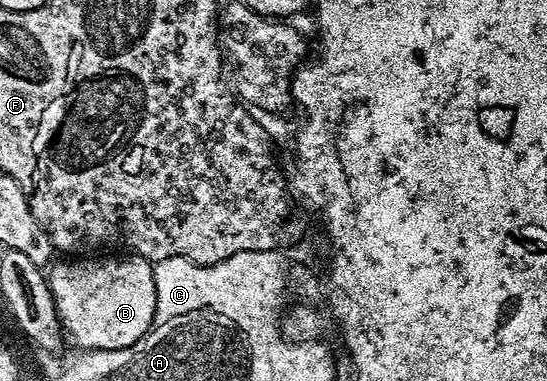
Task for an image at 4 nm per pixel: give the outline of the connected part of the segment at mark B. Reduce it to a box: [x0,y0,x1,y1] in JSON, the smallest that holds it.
[46,256,155,351]

